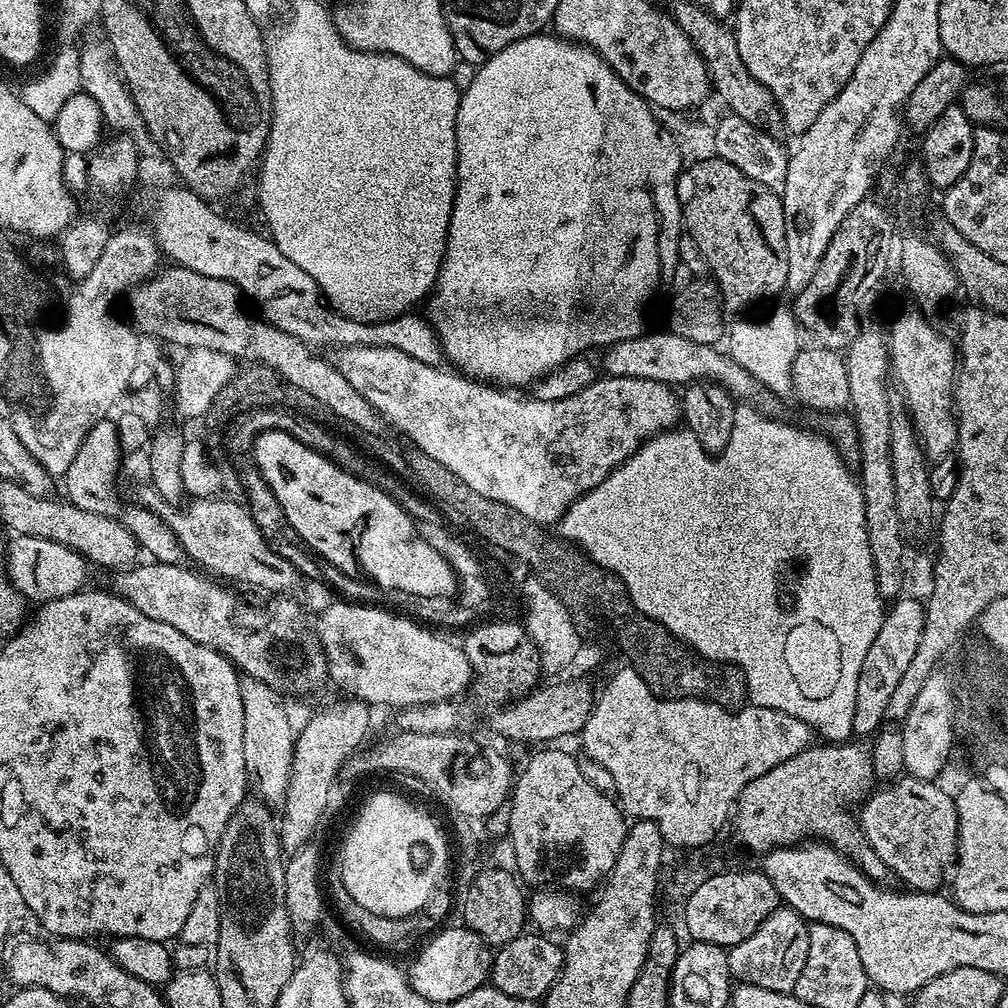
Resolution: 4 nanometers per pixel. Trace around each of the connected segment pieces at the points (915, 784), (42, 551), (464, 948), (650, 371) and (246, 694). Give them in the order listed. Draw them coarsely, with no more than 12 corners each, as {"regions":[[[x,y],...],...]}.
{"regions":[[[904,774],[858,808],[893,877],[936,892],[960,843],[953,793]],[[13,535],[8,577],[29,602],[85,587],[90,565],[46,538]],[[444,928],[407,965],[412,988],[454,1002],[485,987],[494,952]],[[670,330],[609,343],[603,371],[673,386],[758,381],[719,347]],[[240,681],[259,799],[283,805],[297,733],[281,693]]]}

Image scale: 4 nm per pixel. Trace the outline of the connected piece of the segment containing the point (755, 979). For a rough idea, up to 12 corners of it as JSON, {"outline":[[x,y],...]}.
{"outline":[[777,906],[727,949],[733,981],[795,993],[809,921]]}

